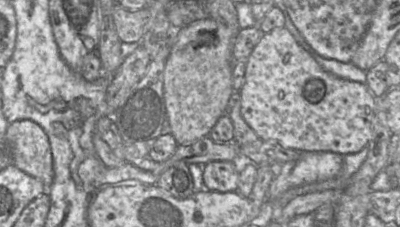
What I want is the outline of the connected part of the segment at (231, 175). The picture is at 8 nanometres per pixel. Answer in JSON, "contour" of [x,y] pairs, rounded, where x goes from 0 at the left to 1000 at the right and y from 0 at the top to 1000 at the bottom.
{"contour":[[[523,709],[508,727],[510,828],[578,846],[595,824],[598,762],[583,709]]]}

